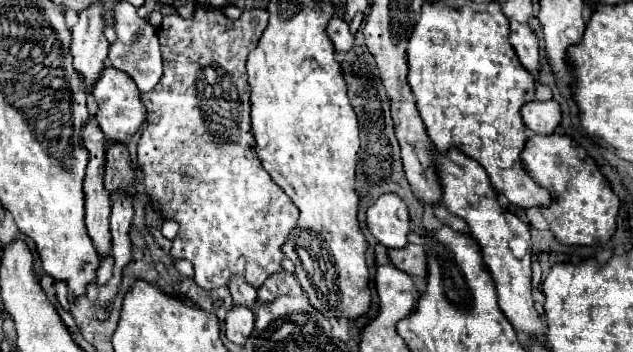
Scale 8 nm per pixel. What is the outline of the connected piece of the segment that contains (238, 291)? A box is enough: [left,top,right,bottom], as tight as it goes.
[228,276,256,306]

